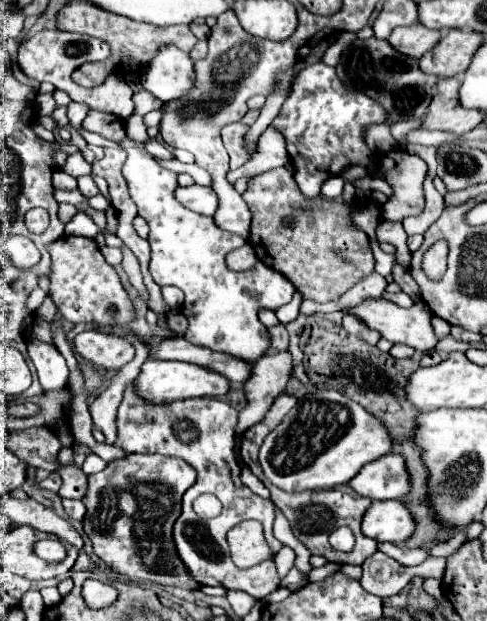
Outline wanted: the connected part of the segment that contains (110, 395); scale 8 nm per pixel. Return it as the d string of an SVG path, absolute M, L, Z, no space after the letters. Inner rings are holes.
M135 339L133 345L136 349L135 360L131 360L127 366L123 366L117 372L117 376L113 376L111 384L103 390L103 394L89 408L93 424L99 426L105 434L105 444L115 444L115 440L117 440L117 436L113 436L113 434L117 434L115 418L117 418L117 408L123 398L123 390L131 380L135 380L139 376L141 366L151 354L150 348L144 341Z

